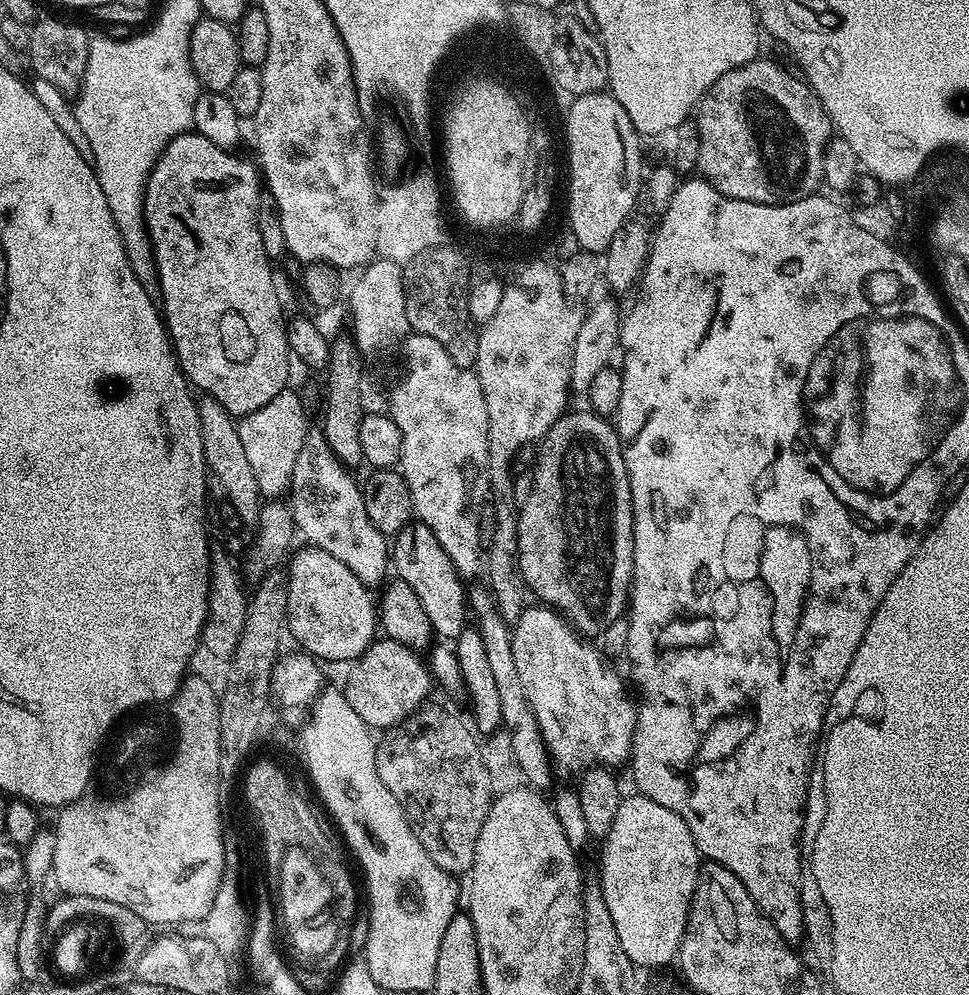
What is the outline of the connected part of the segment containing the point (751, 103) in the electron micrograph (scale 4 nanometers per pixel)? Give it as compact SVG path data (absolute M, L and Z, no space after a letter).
M757 58L748 64L740 65L726 74L722 74L716 82L709 86L708 91L705 92L704 99L698 105L698 113L696 116L698 136L701 138L701 149L698 150L697 160L699 164L698 172L703 179L709 180L722 194L726 194L735 200L754 202L755 204L789 204L790 202L798 202L802 198L813 195L819 189L816 187L821 187L824 179L824 148L833 135L834 129L832 121L824 113L824 107L820 104L820 99L816 96L815 92L808 87L807 83L795 71L793 72L787 72L782 65L775 64L772 60Z

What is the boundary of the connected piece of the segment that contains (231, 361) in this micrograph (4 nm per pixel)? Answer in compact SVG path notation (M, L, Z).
M195 130L175 136L162 150L162 154L152 167L148 176L148 185L144 188L144 224L148 228L148 236L152 240L152 256L156 259L156 283L160 286L159 303L162 305L162 319L172 338L172 346L176 349L176 358L180 368L193 389L213 396L233 418L241 418L252 411L262 408L275 395L289 387L288 368L290 349L288 346L288 330L286 315L280 309L280 292L276 289L276 280L272 277L273 261L268 259L263 250L261 235L258 230L259 196L262 191L262 176L257 165L251 159L243 160L235 151L222 149L214 145L209 138Z

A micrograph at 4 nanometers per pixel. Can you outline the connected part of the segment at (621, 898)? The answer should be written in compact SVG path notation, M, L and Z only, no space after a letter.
M625 795L621 799L613 826L599 845L601 848L598 879L602 898L606 898L606 906L614 917L614 926L618 930L622 950L626 950L626 958L630 958L630 962L640 970L664 968L671 960L673 963L677 959L680 951L694 890L700 881L702 857L690 834L690 826L686 826L686 822L682 822L682 818L674 814L674 810L658 806L658 802L654 802L649 796L635 795Z

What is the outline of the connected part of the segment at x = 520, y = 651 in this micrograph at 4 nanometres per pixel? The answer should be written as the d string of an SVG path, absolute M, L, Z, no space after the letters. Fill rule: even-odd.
M547 606L525 607L524 612L511 625L512 633L512 653L514 654L514 666L518 666L518 678L522 678L522 690L526 690L526 702L530 702L530 710L534 710L534 718L538 718L538 730L542 730L542 738L548 747L548 755L555 767L564 772L575 772L580 774L585 769L593 766L615 766L629 759L632 755L632 739L636 729L636 709L637 701L628 697L628 692L624 689L624 680L611 668L603 651L591 639L585 638L577 632L555 608Z

